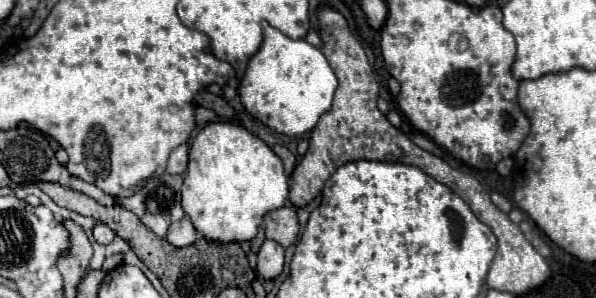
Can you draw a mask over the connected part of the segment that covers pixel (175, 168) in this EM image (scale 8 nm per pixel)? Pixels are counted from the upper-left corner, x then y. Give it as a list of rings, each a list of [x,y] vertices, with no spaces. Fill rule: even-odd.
[[[179,145],[177,149],[171,151],[169,155],[169,163],[167,163],[167,171],[171,175],[181,175],[185,173],[189,163],[189,145]]]

